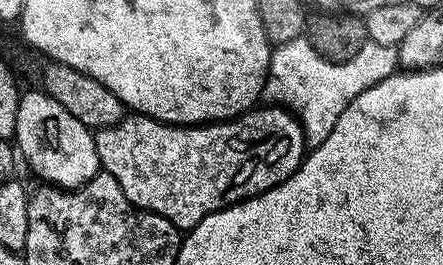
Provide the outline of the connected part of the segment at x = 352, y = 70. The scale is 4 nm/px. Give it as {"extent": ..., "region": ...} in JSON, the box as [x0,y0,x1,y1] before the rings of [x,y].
{"extent":[262,38,399,148],"region":[[[304,38],[284,42],[277,45],[270,54],[270,69],[266,72],[266,84],[262,87],[262,96],[271,105],[285,108],[297,116],[302,133],[310,148],[318,148],[328,134],[332,134],[332,126],[336,126],[336,118],[348,110],[348,102],[356,98],[356,94],[364,94],[372,86],[376,86],[384,78],[394,75],[399,67],[398,50],[392,46],[366,43],[344,62],[334,64],[325,60],[312,50]]]}

